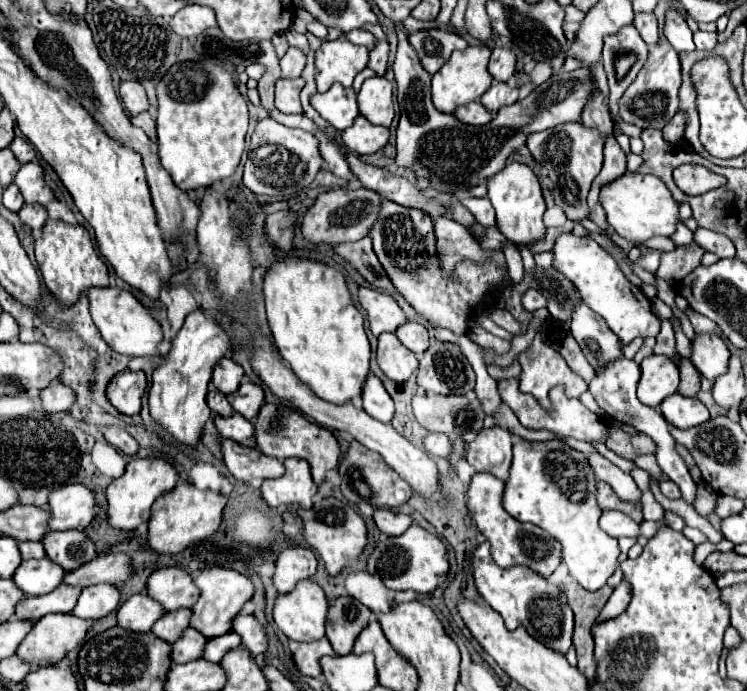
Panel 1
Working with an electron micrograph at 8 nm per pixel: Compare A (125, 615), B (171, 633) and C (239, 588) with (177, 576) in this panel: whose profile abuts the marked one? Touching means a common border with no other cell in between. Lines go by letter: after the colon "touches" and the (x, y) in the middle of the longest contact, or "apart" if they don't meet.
A: touches (156, 601)
B: touches (178, 608)
C: touches (198, 589)

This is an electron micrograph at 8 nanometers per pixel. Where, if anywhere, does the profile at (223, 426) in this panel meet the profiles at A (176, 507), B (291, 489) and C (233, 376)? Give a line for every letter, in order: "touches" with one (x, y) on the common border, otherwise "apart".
A: apart
B: apart
C: apart

